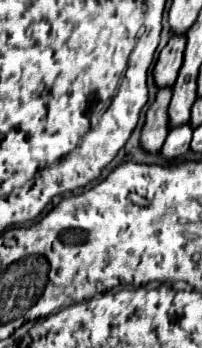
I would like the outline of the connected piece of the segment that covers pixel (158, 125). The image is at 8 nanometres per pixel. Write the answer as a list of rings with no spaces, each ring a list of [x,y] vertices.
[[[160,89],[154,103],[146,111],[146,121],[140,135],[140,147],[146,153],[160,153],[162,143],[168,135],[168,103],[172,89]]]

